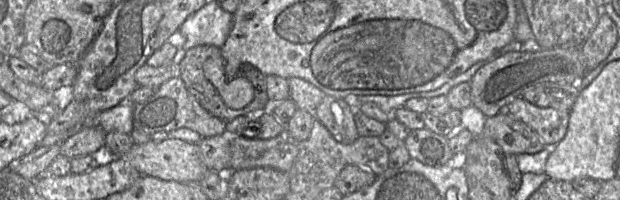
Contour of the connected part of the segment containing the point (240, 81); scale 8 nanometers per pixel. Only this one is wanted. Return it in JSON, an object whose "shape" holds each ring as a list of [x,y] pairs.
{"shape":[[[207,59],[203,71],[227,107],[241,109],[253,100],[251,82],[242,75],[229,77],[225,72],[224,59]]]}

